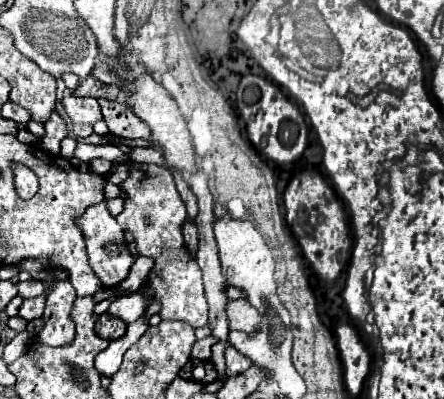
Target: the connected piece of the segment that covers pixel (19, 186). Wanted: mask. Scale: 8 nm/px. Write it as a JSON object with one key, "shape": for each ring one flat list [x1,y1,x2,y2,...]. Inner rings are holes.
{"shape":[[14,165,14,183,16,183,16,191,22,199,30,199,38,191,36,175,24,165]]}

